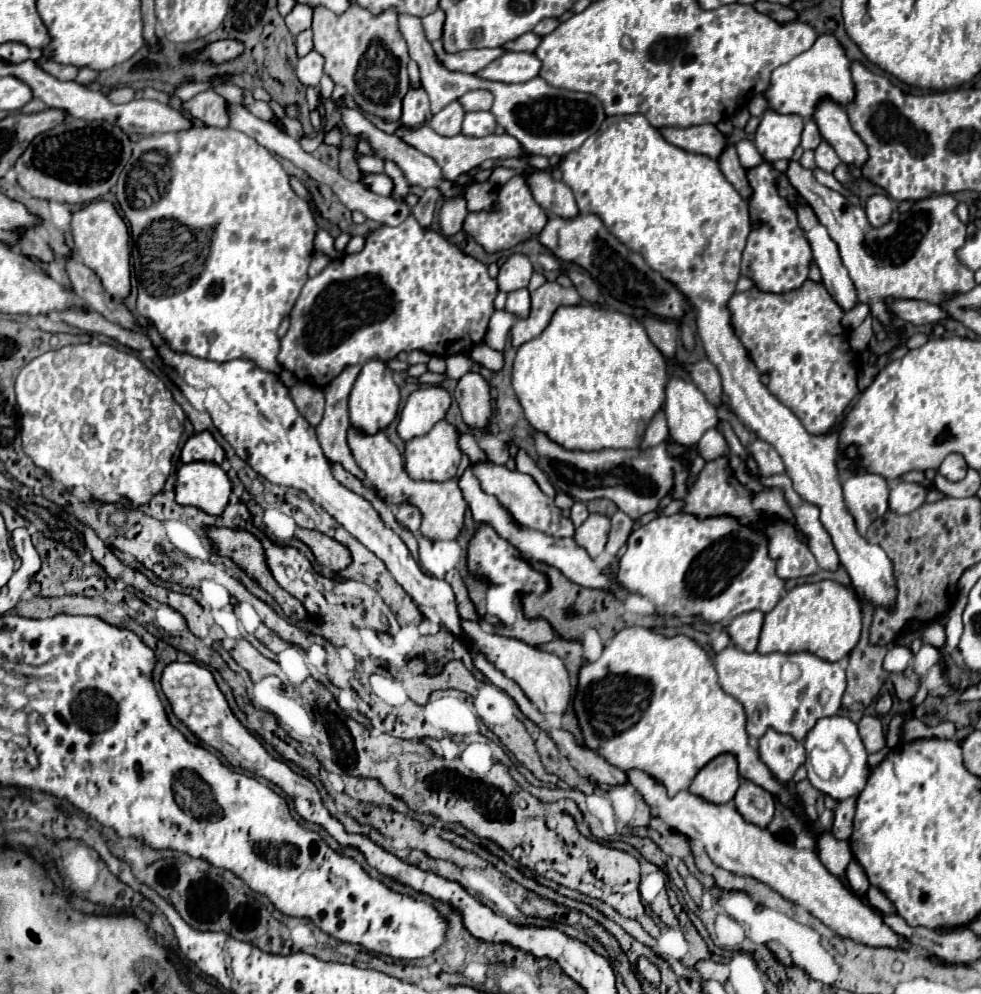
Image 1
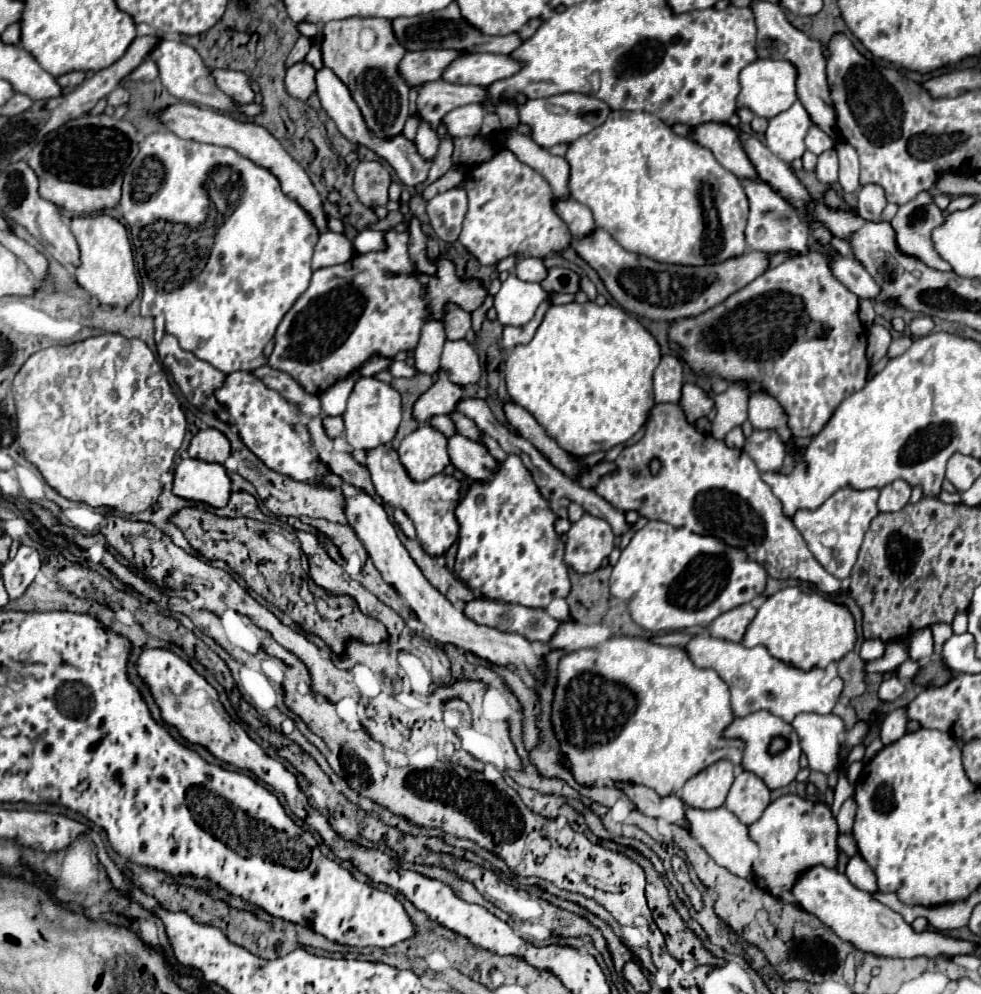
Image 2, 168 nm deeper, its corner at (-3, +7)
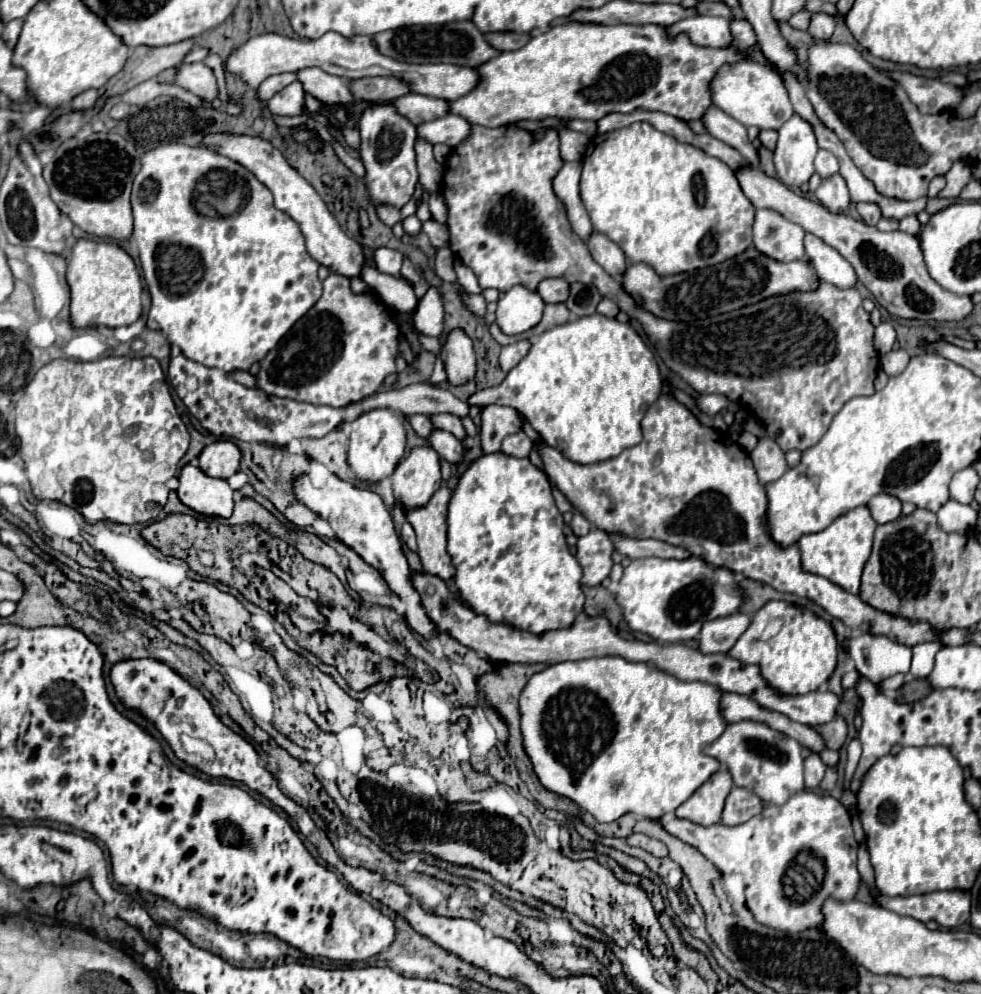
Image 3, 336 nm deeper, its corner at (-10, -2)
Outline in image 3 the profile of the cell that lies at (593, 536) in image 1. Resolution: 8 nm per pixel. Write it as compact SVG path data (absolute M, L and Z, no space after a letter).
M592 529L588 535L578 539L578 553L576 559L582 567L582 583L584 585L600 585L610 569L612 569L612 551L614 551L614 543L612 539L600 531L600 529Z

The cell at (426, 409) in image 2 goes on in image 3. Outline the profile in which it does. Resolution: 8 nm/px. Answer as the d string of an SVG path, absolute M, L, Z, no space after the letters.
M590 315L544 331L538 341L530 345L528 355L506 375L498 387L474 393L468 403L478 407L494 403L516 409L530 421L530 425L550 447L562 451L566 459L586 465L612 459L624 449L642 441L640 421L650 403L660 397L660 389L662 377L658 363L640 335L626 323L608 319L604 315Z

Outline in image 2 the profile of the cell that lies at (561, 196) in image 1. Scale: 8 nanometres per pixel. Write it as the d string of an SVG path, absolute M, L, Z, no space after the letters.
M557 198L555 200L555 212L567 224L573 238L581 238L581 236L589 234L595 228L591 210L587 210L587 206L575 202L573 198L569 198L569 200L559 200Z

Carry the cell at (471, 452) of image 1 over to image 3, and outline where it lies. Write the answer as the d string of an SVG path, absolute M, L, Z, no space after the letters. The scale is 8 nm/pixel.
M406 415L406 419L420 437L428 437L428 433L434 431L434 425L426 415Z

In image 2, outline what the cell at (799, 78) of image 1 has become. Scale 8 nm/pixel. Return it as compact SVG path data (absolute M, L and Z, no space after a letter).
M755 60L753 64L745 66L739 76L741 82L741 94L737 96L737 106L745 106L753 110L757 116L773 118L779 112L787 110L795 100L795 66L787 60Z

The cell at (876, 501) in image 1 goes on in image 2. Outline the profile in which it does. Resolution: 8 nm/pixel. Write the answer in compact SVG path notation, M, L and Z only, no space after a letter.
M845 486L837 490L831 498L827 498L819 508L815 510L797 510L793 516L793 524L805 538L809 550L817 558L817 562L835 578L845 580L849 578L857 554L863 542L863 534L867 532L871 520L879 514L877 508L879 500L879 488L869 488L869 490L855 490L851 486Z

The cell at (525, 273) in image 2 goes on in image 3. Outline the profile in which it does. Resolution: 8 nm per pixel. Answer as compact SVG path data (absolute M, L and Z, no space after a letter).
M544 279L538 285L538 295L546 303L566 303L570 295L570 283L564 279Z

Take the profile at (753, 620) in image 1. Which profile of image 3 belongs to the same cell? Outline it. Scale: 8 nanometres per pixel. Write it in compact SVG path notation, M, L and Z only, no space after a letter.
M732 613L726 617L718 617L706 621L700 629L700 651L702 653L726 653L736 639L748 629L750 617L744 613Z

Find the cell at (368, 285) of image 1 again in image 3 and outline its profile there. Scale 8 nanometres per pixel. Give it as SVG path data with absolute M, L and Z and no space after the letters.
M328 275L324 279L324 293L318 303L282 337L282 341L262 359L260 371L256 375L256 389L268 395L286 397L294 401L304 401L312 405L344 407L378 391L384 379L396 373L394 357L398 357L398 325L394 321L394 311L390 311L378 297L354 295L350 291L350 281L340 275Z

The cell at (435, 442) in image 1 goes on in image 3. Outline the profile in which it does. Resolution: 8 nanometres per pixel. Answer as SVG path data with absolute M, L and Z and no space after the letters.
M416 447L400 461L392 475L392 489L396 501L404 509L424 507L442 485L438 453L430 447Z

